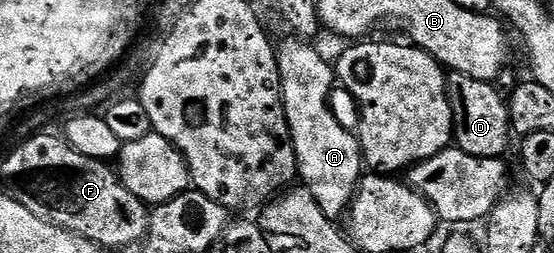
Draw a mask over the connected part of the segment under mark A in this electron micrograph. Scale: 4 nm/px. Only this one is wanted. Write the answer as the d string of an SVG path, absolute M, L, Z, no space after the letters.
M289 37L282 44L278 44L276 57L282 85L283 106L298 159L298 174L301 179L303 177L304 181L302 182L313 194L319 207L323 209L323 213L327 214L329 218L337 219L342 212L344 214L348 210L352 203L363 175L361 169L365 167L365 158L358 136L352 130L351 132L347 131L339 123L328 105L333 83L336 84L337 81L334 66L332 64L330 66L313 46L301 41L302 38L295 37Z

